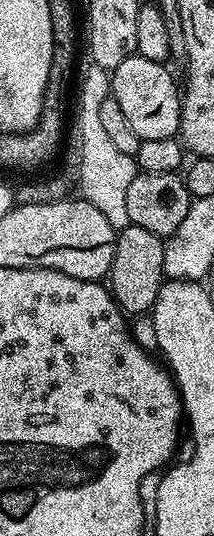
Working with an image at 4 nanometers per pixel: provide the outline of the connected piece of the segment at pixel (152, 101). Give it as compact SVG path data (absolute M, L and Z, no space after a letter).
M138 52L129 55L115 70L110 71L110 97L121 104L129 128L137 132L140 140L165 140L179 134L179 107L181 105L180 87L175 87L175 78L162 62L154 62Z

